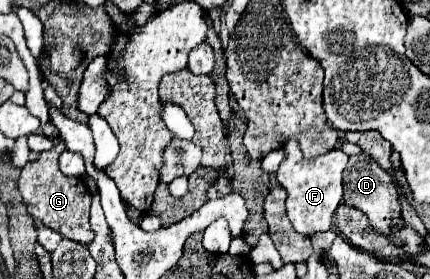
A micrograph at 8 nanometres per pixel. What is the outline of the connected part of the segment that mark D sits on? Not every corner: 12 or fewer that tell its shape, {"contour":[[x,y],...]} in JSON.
{"contour":[[370,155],[350,157],[344,203],[392,237],[400,187]]}

